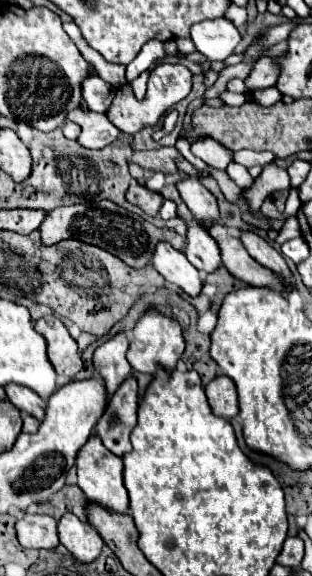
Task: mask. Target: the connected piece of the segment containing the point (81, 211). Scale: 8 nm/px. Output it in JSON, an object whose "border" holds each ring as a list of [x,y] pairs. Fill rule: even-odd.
{"border":[[[106,199],[54,209],[52,213],[48,213],[44,223],[40,225],[40,233],[42,233],[44,243],[48,243],[48,245],[74,237],[80,241],[94,243],[94,245],[110,251],[112,255],[122,257],[124,263],[130,263],[136,267],[144,267],[150,263],[154,245],[158,241],[172,241],[172,247],[176,247],[176,249],[182,249],[182,245],[184,245],[184,237],[180,237],[176,231],[172,231],[168,227],[156,227],[156,225],[148,223],[146,219],[138,217],[136,213],[130,213],[124,207],[114,205],[112,201],[106,201]]]}

